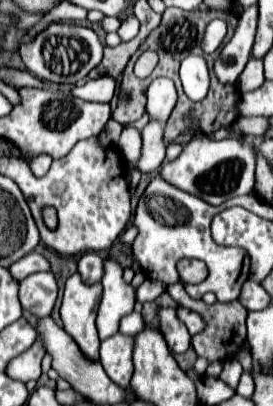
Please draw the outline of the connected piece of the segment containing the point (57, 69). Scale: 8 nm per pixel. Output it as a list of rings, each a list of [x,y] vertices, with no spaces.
[[[56,21],[54,25],[48,25],[42,33],[38,33],[38,37],[26,41],[20,47],[20,57],[26,69],[38,79],[74,85],[80,79],[84,79],[102,61],[102,51],[104,51],[104,43],[100,41],[94,29]]]

